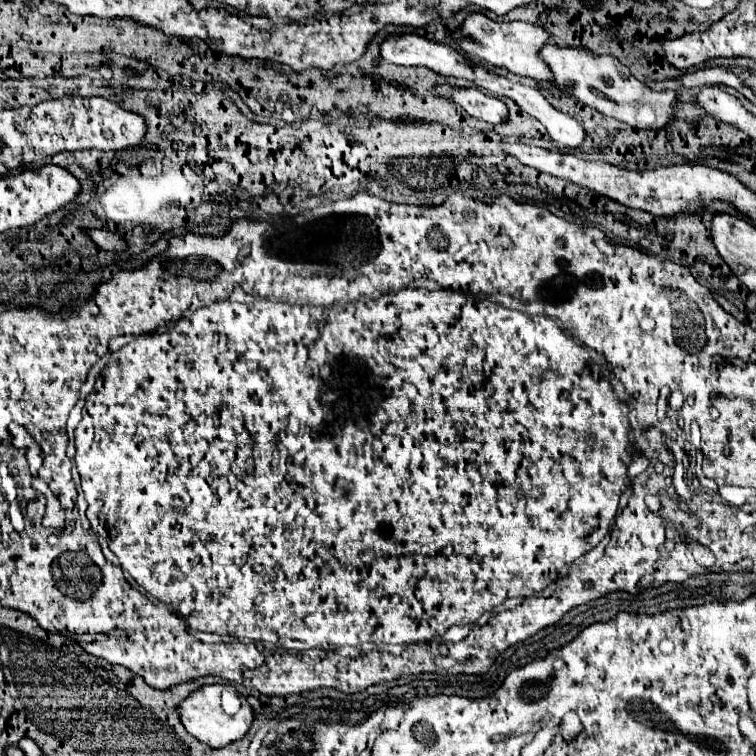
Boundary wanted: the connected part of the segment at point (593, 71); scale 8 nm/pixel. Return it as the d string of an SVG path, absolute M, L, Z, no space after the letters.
M547 43L539 51L539 57L547 63L553 83L559 89L607 117L639 129L659 129L673 121L671 103L677 101L675 91L651 91L647 85L639 83L619 59L611 55L595 55L583 47L561 47L557 43Z

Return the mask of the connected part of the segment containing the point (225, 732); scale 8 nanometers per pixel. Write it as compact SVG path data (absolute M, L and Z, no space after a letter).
M223 685L199 687L189 697L185 697L177 707L179 719L181 719L183 727L187 729L187 733L191 733L201 743L207 743L209 747L225 747L227 743L241 739L247 733L247 729L253 721L253 711L251 711L247 701L241 703L241 709L235 715L225 715L223 709L221 709L221 701L219 701L221 699L221 689L223 689Z

